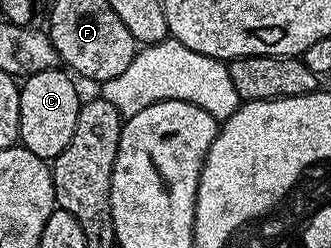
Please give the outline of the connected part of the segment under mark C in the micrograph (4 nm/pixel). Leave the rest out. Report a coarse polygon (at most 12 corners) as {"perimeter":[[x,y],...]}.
{"perimeter":[[55,67],[20,85],[20,144],[47,163],[84,104]]}

